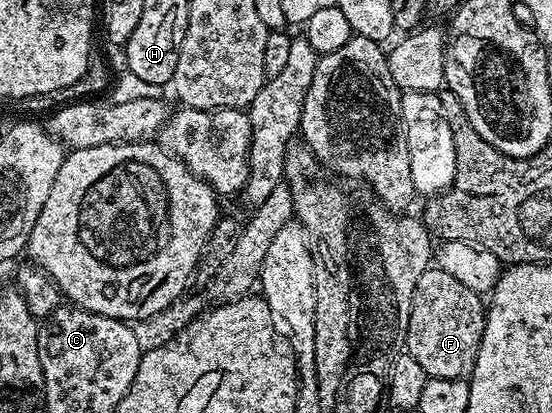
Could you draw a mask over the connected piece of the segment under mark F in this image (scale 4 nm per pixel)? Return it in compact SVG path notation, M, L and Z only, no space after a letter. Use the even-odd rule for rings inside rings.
M429 267L417 279L417 287L413 291L409 323L405 334L405 349L417 363L427 372L428 378L440 377L457 381L466 378L475 365L475 356L479 353L479 340L483 337L485 324L485 301L480 294L475 293L465 283L457 283L453 275L444 269Z

